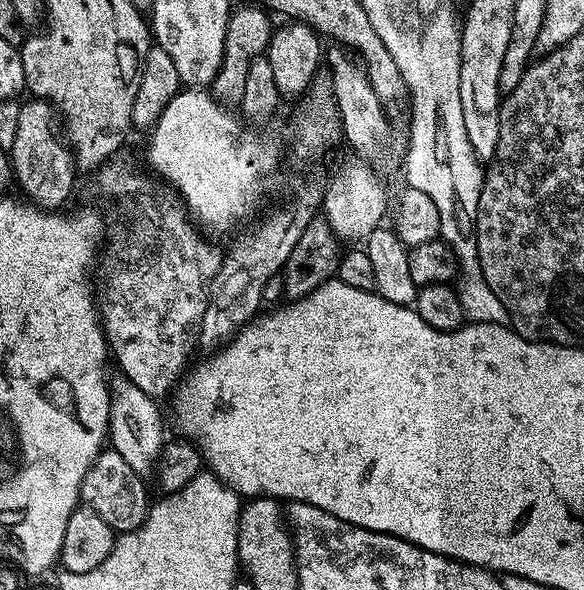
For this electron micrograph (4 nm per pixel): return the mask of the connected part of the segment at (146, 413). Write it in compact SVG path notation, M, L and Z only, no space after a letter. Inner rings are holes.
M115 374L115 377L110 377L109 391L111 397L109 398L107 435L110 447L117 454L121 454L121 458L125 458L125 462L129 462L129 466L133 466L135 472L140 474L150 473L165 443L165 435L163 436L163 416L159 413L158 406L155 405L158 404L156 397L145 394L145 390L140 390L138 386L133 386L133 382L129 382L129 378L122 374Z

